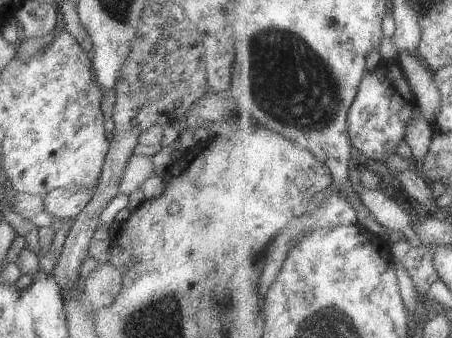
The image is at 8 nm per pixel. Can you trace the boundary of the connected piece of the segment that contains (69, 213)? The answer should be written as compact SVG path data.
M56 188L43 196L45 210L54 219L75 218L88 205L93 195L93 188L85 188L83 191Z

